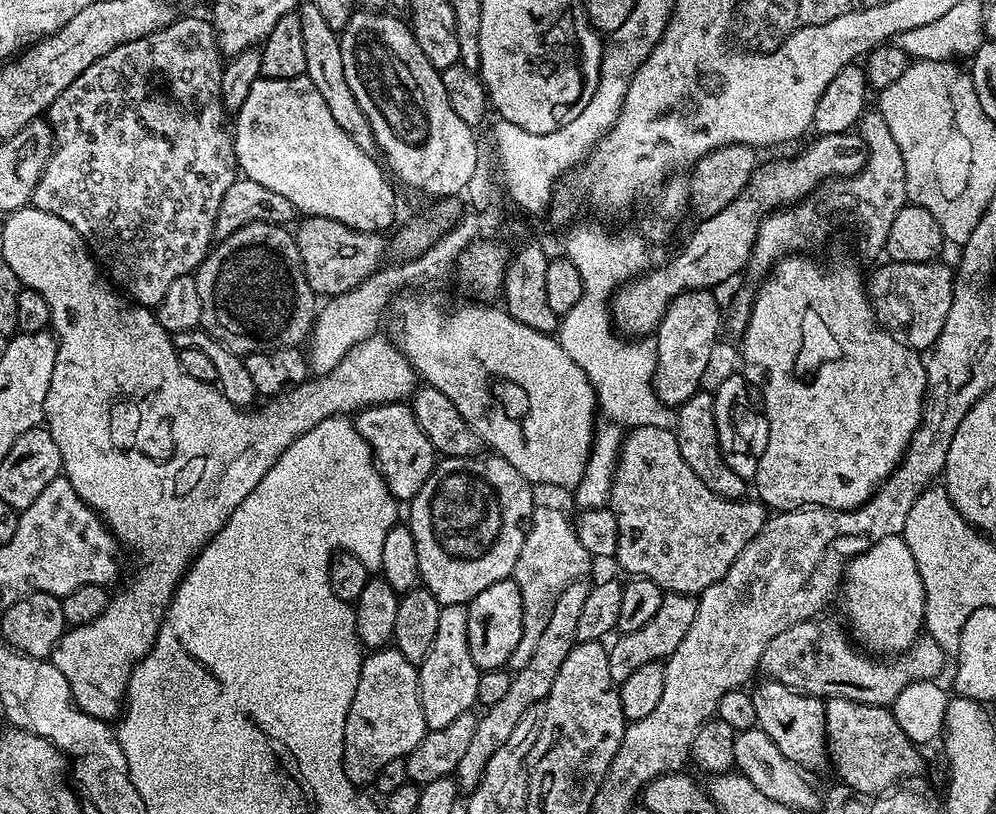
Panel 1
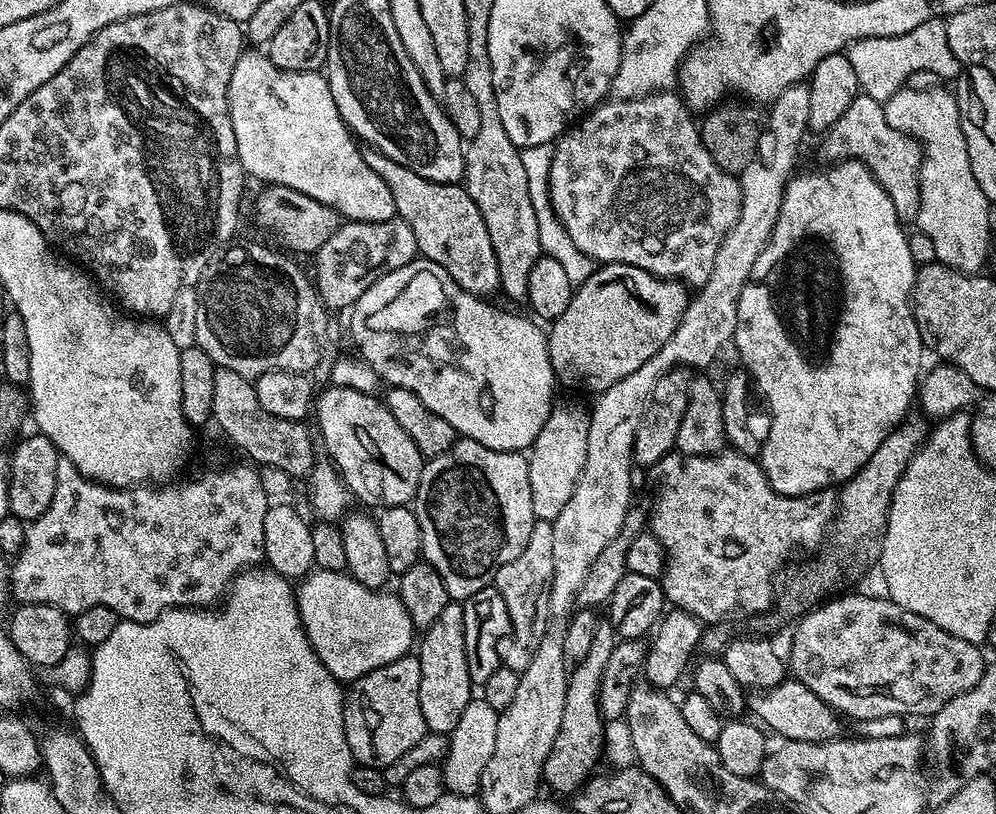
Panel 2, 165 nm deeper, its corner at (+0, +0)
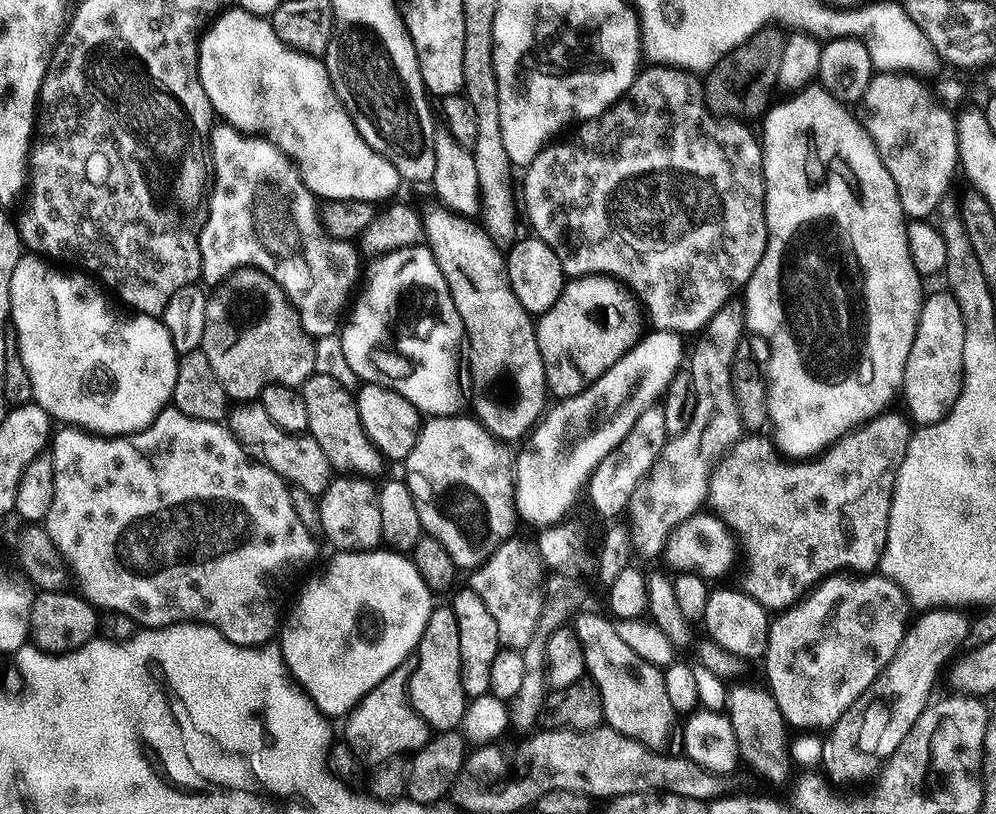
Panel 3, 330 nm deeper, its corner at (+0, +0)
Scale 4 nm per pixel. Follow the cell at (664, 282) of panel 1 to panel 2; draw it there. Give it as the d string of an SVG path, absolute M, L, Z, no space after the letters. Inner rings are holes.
M600 264L586 282L575 285L570 306L566 306L566 311L551 321L547 329L552 373L561 385L576 383L589 388L592 394L605 392L614 386L614 382L626 378L626 374L634 374L642 362L650 362L650 358L666 346L688 308L689 299L689 289L681 281L652 276L646 270L629 264Z

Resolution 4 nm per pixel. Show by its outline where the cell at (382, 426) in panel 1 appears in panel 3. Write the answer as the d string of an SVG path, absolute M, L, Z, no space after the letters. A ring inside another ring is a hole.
M323 370L317 371L302 385L309 424L307 435L322 446L330 466L340 474L355 474L365 478L377 478L384 472L384 455L370 440L356 409L355 395L340 380L327 376Z

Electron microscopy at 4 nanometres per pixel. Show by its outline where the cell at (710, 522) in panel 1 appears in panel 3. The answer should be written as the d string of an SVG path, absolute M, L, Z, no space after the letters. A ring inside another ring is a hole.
M892 415L876 416L875 419L869 420L868 423L852 429L842 439L836 441L831 448L820 454L820 457L824 459L824 464L817 464L814 458L809 459L808 462L812 465L812 468L802 468L798 462L789 462L787 459L782 458L775 443L764 434L745 435L737 440L723 456L717 459L712 469L712 476L708 480L706 504L707 507L712 507L709 509L719 517L719 520L723 522L738 541L738 548L742 553L743 560L745 556L743 591L757 600L762 607L769 610L785 610L796 604L801 597L811 592L817 584L827 580L830 576L837 574L872 574L879 569L880 559L884 553L886 538L888 537L894 482L898 470L902 466L902 458L906 458L906 446L910 442L914 431L913 425L903 415L901 415L902 417Z

